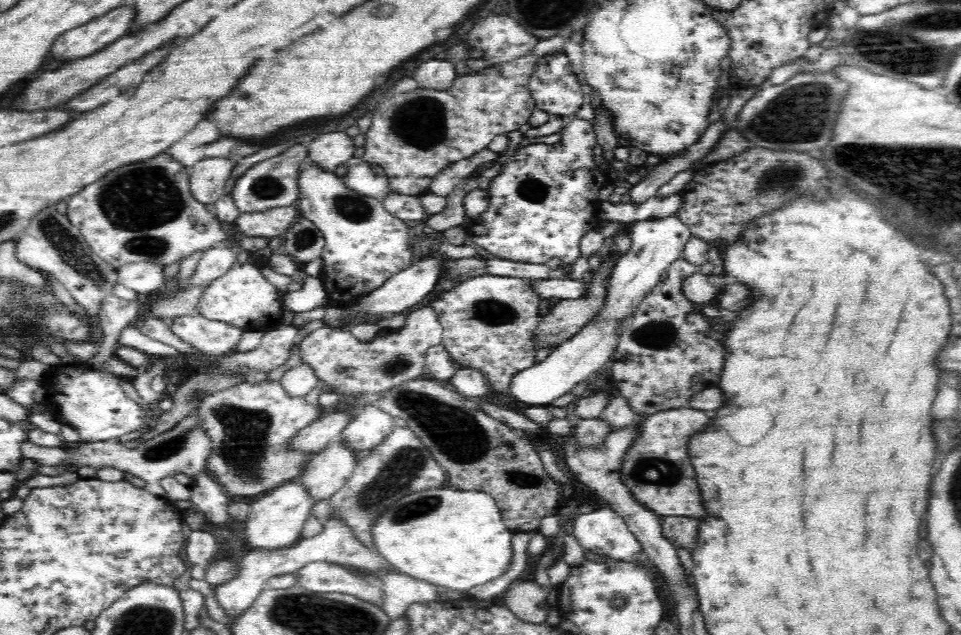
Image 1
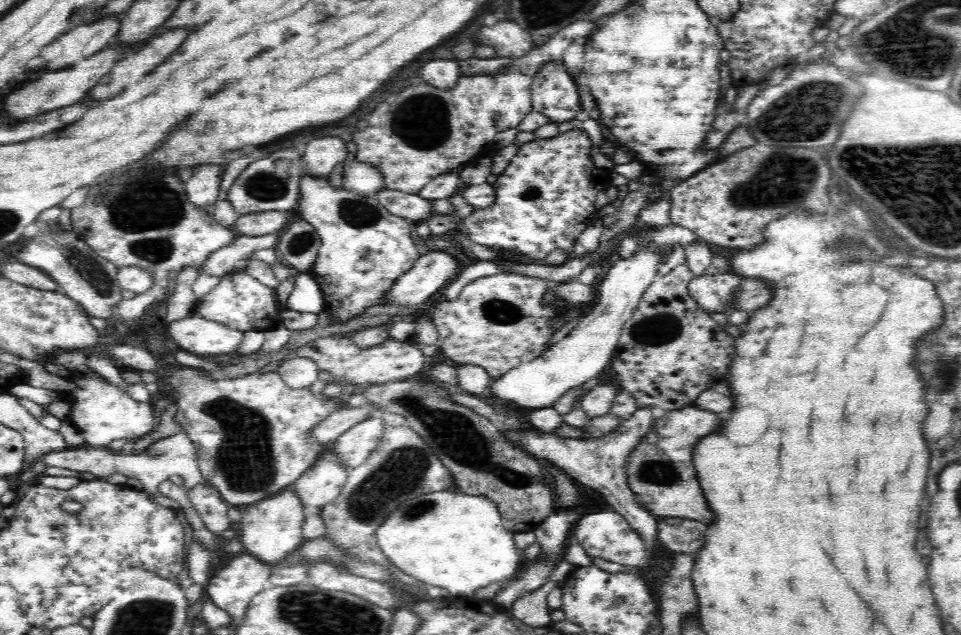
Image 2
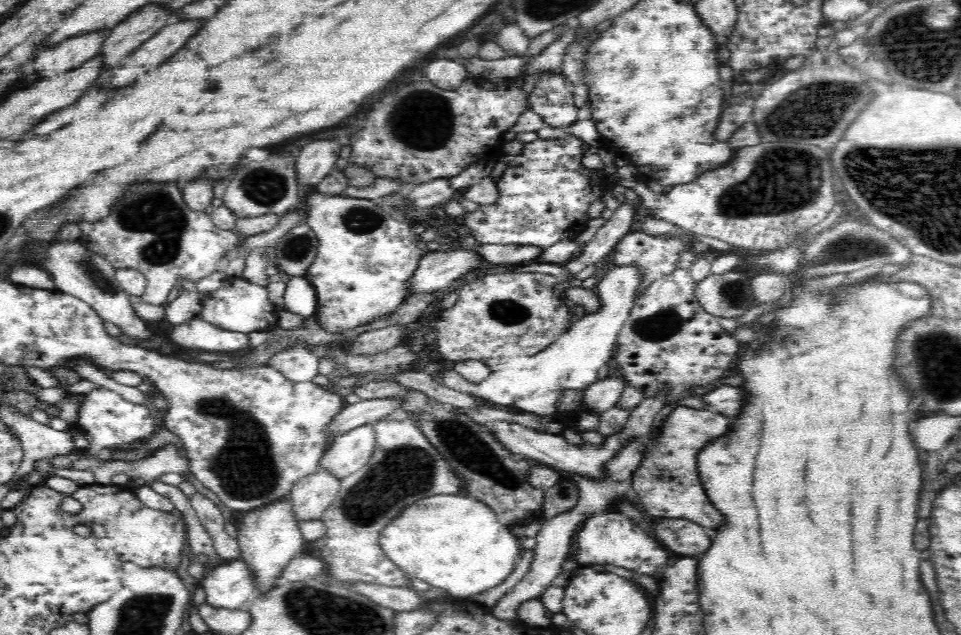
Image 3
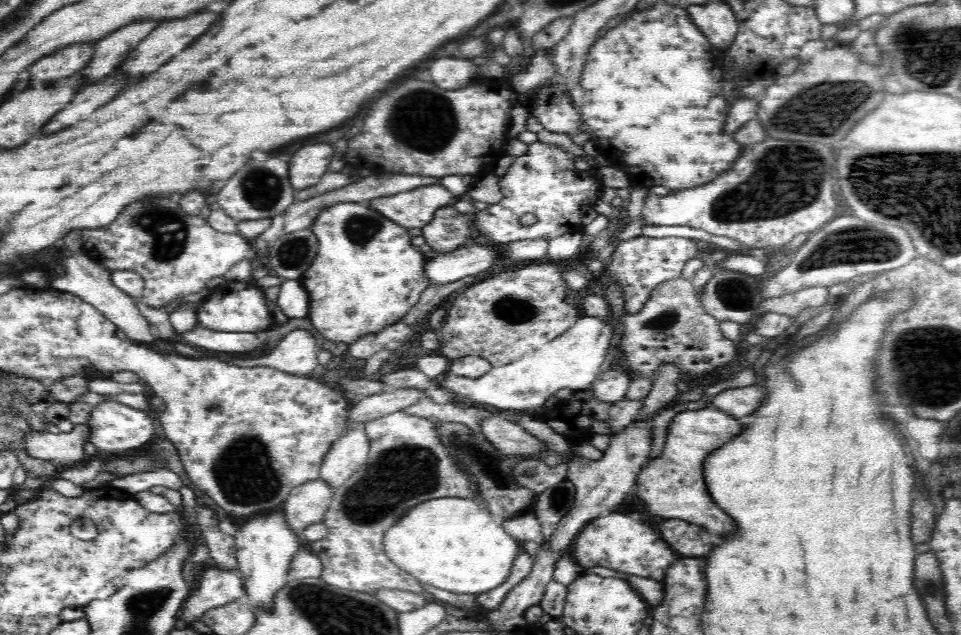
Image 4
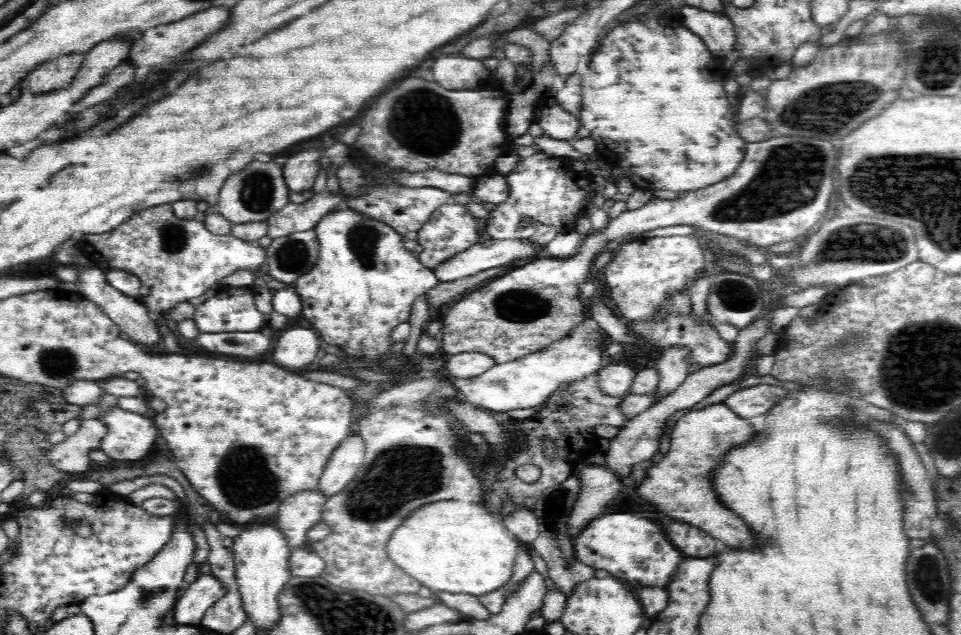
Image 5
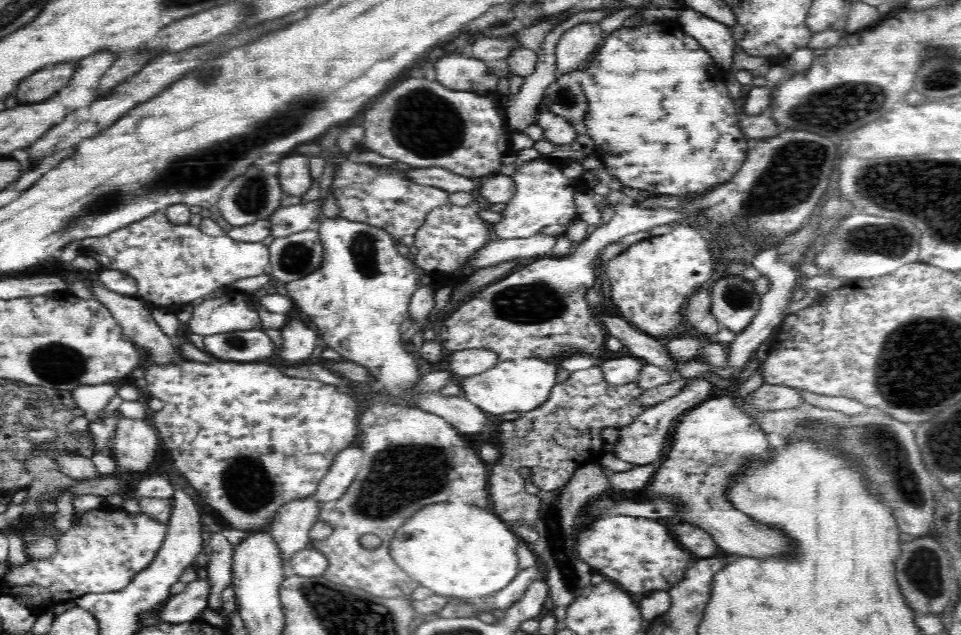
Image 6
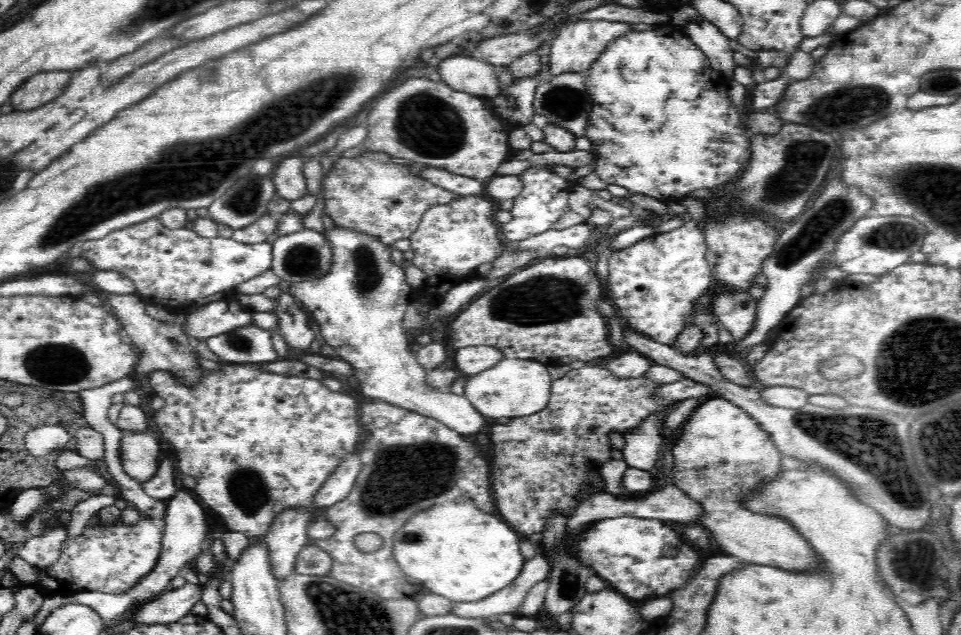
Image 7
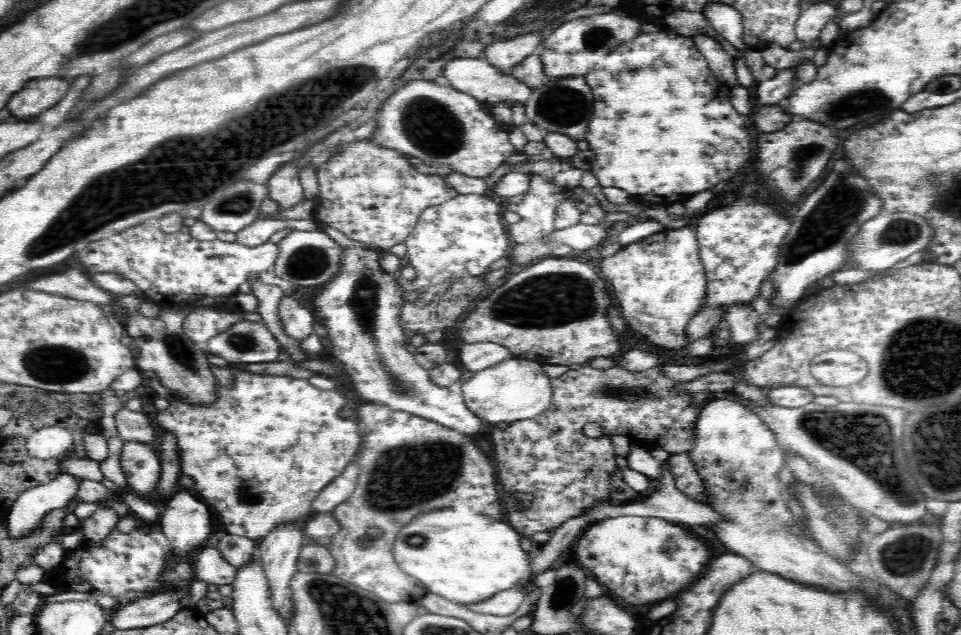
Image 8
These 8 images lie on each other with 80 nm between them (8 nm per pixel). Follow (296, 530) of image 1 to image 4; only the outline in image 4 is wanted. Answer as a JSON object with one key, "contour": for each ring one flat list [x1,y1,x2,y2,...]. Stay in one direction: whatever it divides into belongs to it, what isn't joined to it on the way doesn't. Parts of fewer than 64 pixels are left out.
{"contour":[[280,508,260,515,251,516,233,536,238,559,238,570,244,581,244,589,253,602,255,610,269,611,275,594,288,582,290,563,300,550,302,541,298,539]]}

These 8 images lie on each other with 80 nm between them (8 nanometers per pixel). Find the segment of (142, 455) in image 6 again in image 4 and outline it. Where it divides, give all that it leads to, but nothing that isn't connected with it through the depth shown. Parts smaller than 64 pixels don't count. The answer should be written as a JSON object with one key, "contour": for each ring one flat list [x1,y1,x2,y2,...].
{"contour":[[103,395,103,402,94,406,89,412,90,420,85,423,92,428,89,442,94,444,103,456,138,454,149,446,154,436,154,420,146,414,145,410,124,405,114,398,115,395]]}

